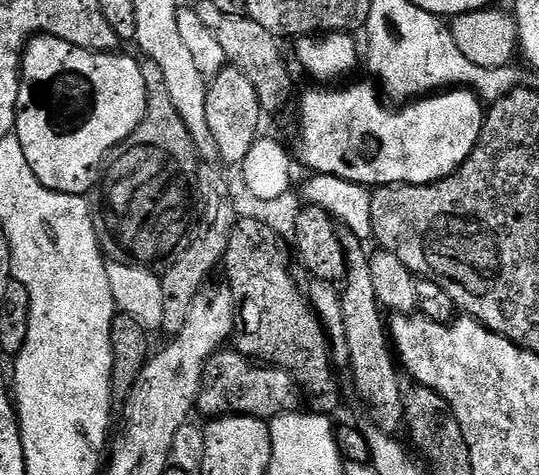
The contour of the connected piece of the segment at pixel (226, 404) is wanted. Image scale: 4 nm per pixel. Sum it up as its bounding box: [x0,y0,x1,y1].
[198,348,302,420]

